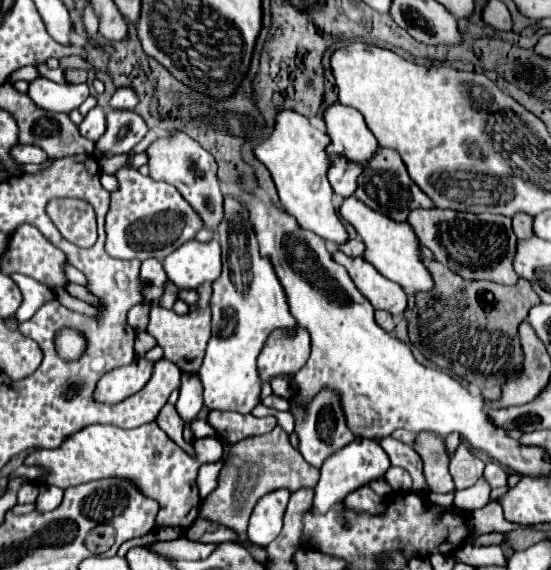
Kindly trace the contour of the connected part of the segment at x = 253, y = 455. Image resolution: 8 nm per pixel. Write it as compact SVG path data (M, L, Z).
M276 426L270 434L244 438L230 446L230 454L220 470L218 488L202 502L200 518L210 518L218 524L230 526L244 536L252 508L264 494L278 488L296 492L302 486L316 486L318 478L320 470L316 470L316 466L308 466L304 456L290 444L286 432Z

